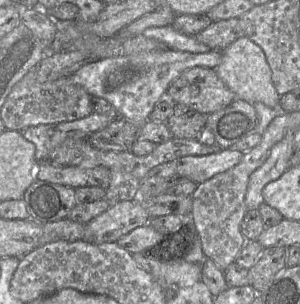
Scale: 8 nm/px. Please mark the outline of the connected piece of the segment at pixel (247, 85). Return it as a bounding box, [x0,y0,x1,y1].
[214,36,280,109]

